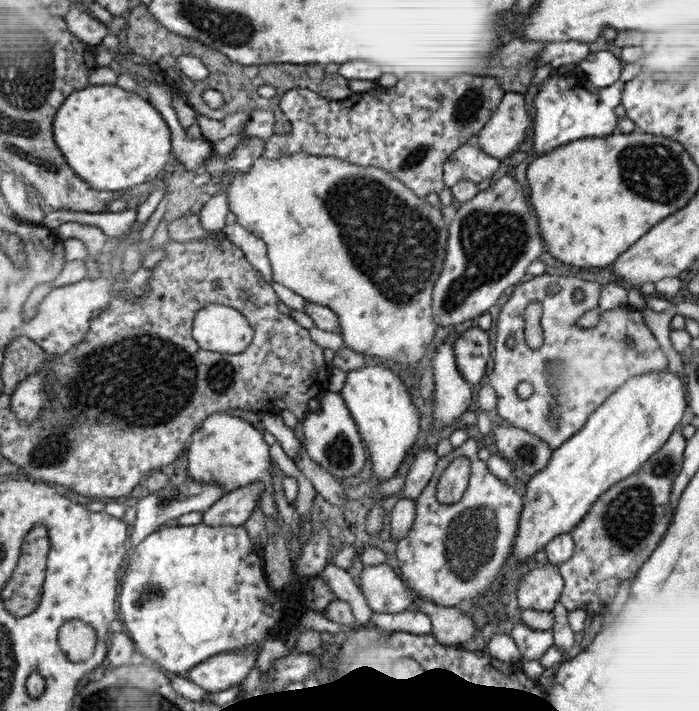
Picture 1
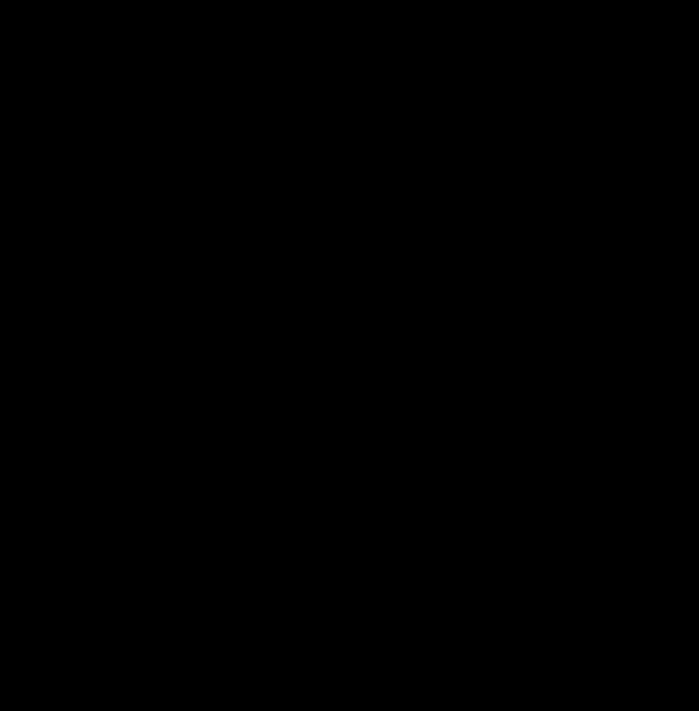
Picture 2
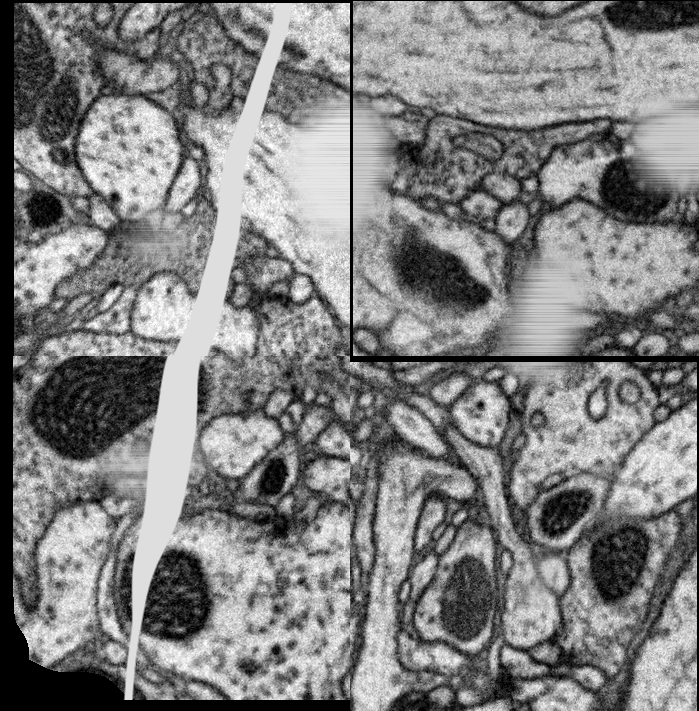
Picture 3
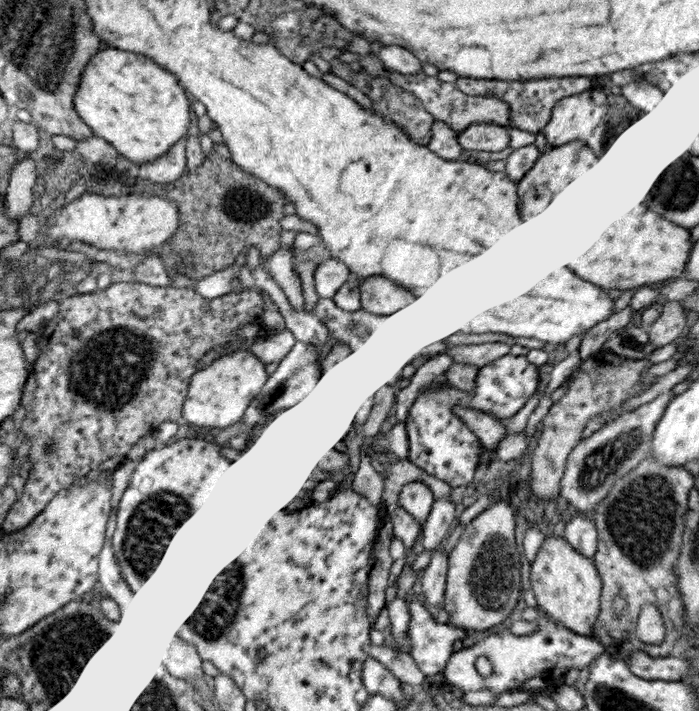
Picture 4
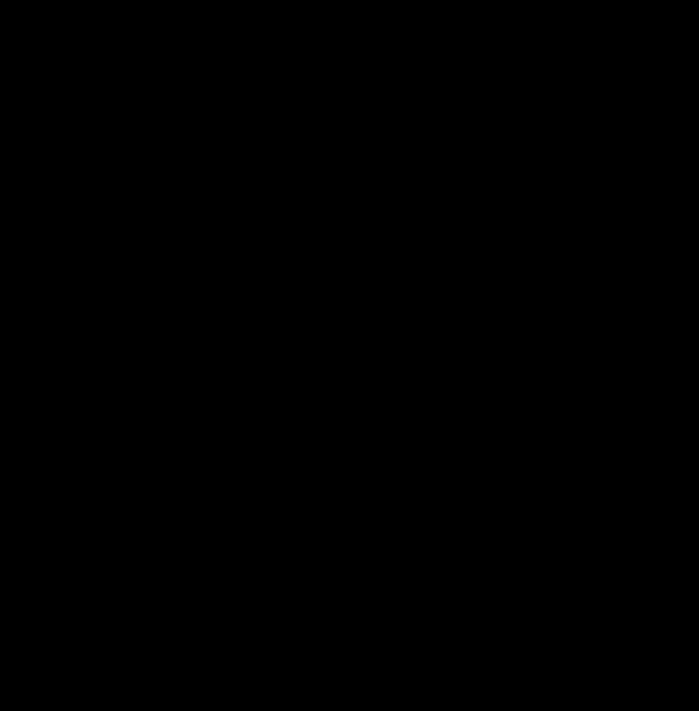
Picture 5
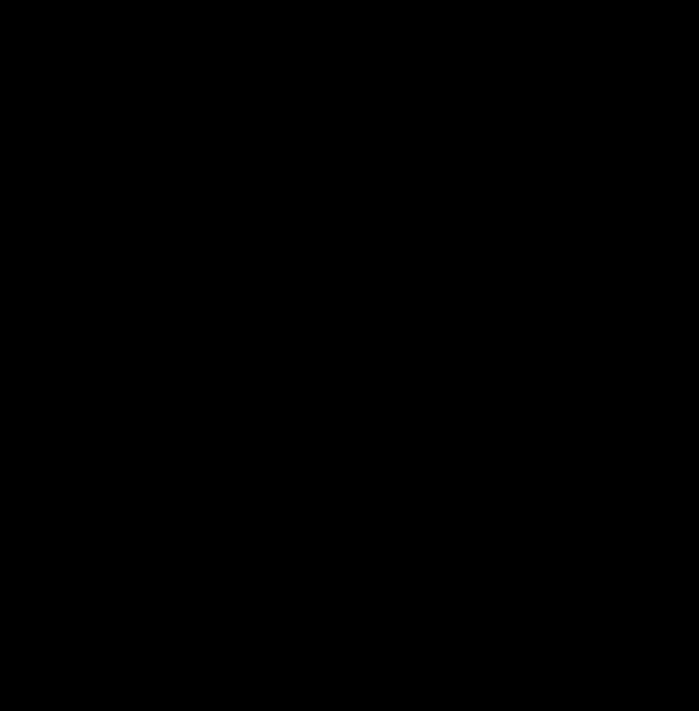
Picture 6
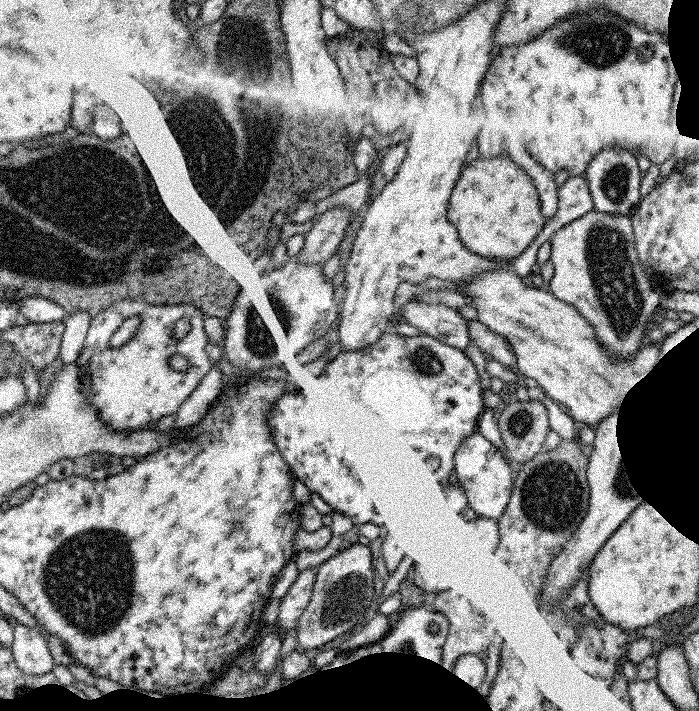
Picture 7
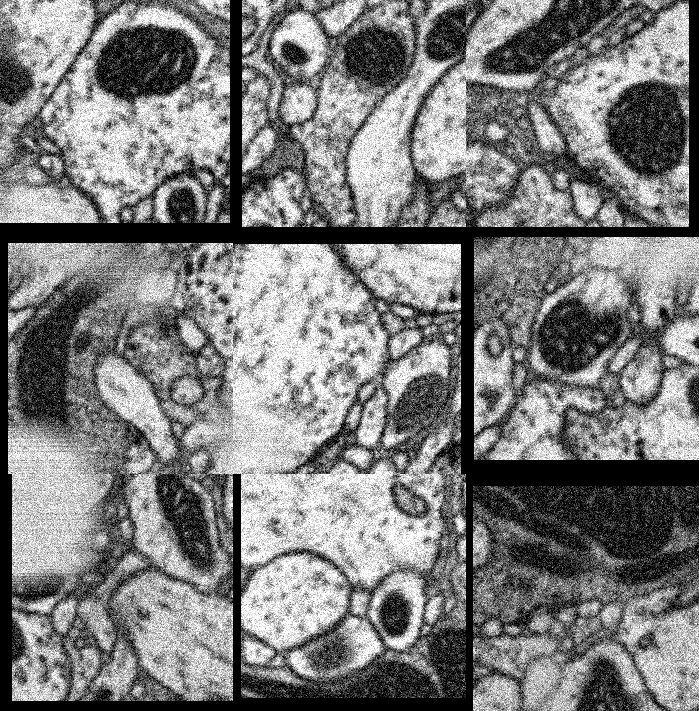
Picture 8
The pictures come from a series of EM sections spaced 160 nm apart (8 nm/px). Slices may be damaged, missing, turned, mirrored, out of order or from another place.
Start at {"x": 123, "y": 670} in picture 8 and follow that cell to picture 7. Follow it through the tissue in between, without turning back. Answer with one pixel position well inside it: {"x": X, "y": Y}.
{"x": 523, "y": 429}

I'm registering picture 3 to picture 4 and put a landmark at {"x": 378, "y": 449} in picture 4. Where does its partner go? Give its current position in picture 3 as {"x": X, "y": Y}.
{"x": 350, "y": 476}

